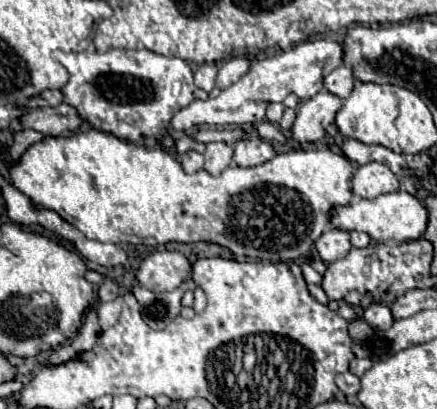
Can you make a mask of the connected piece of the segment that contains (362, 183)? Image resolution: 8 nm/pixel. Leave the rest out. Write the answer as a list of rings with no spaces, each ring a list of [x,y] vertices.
[[[369,162],[365,166],[357,166],[351,178],[351,192],[361,198],[377,198],[385,192],[399,190],[399,182],[395,174],[379,162]]]

